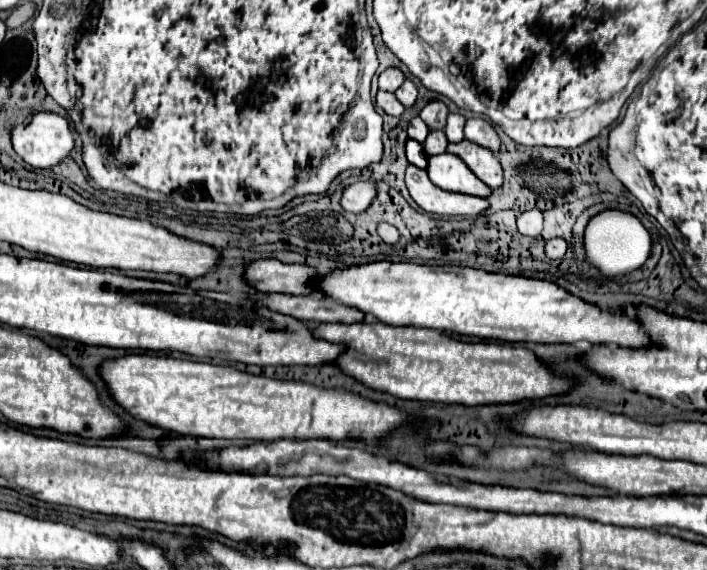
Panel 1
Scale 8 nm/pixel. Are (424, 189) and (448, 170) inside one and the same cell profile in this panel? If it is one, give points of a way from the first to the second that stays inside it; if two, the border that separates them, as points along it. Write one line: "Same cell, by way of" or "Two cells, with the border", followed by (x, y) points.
Two cells, with the border (427, 169), (427, 173), (430, 177), (430, 180), (434, 184), (436, 184), (436, 186), (439, 186), (442, 190), (488, 199)

